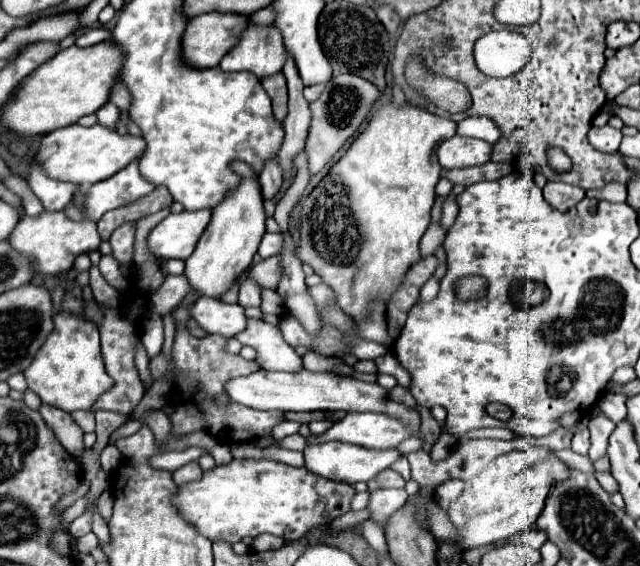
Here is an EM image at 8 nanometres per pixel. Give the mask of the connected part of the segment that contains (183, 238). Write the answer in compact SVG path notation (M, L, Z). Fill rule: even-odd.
M211 209L171 213L147 235L147 249L159 259L187 259L203 229L211 219Z

